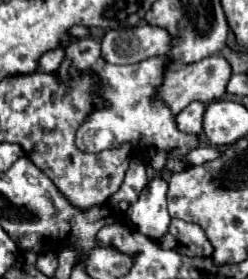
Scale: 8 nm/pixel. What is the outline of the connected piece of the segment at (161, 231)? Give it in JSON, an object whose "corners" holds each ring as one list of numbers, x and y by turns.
{"corners":[[153,178,135,204,129,206,127,218,133,228,151,240,159,240,167,234,171,216,167,212,167,182]]}

